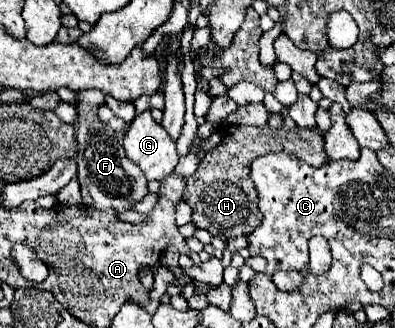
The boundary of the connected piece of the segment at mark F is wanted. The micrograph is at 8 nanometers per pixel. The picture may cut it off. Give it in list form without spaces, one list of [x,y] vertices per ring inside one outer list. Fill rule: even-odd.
[[[79,90],[77,100],[75,100],[75,110],[77,110],[77,156],[75,162],[79,166],[77,180],[81,186],[81,196],[85,206],[95,206],[97,210],[101,208],[113,208],[115,212],[125,212],[129,210],[131,202],[141,200],[147,190],[147,180],[143,178],[139,166],[135,166],[125,150],[123,150],[123,132],[107,130],[103,122],[99,122],[97,112],[105,102],[105,94],[99,90]]]

